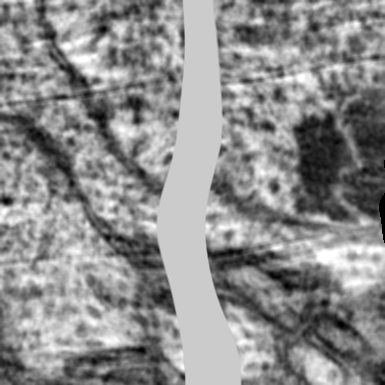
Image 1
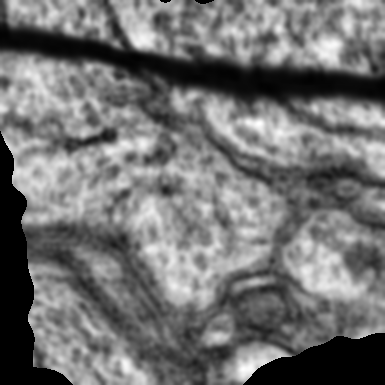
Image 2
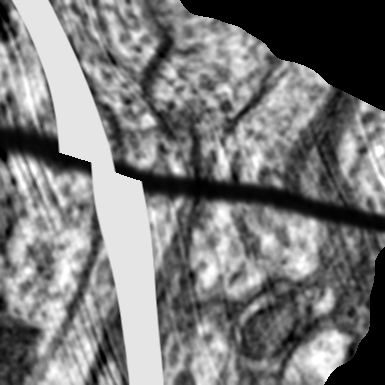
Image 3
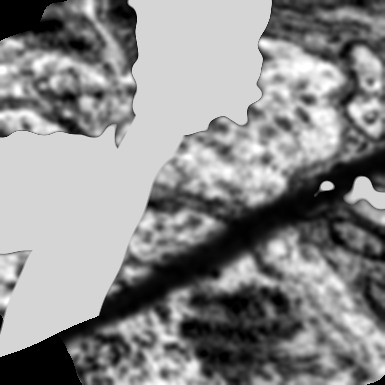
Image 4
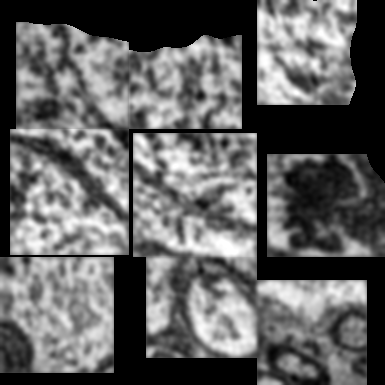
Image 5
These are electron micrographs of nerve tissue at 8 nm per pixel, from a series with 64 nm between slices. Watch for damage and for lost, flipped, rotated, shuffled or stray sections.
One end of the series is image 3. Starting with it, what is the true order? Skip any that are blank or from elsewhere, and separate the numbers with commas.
3, 2, 1, 5, 4

